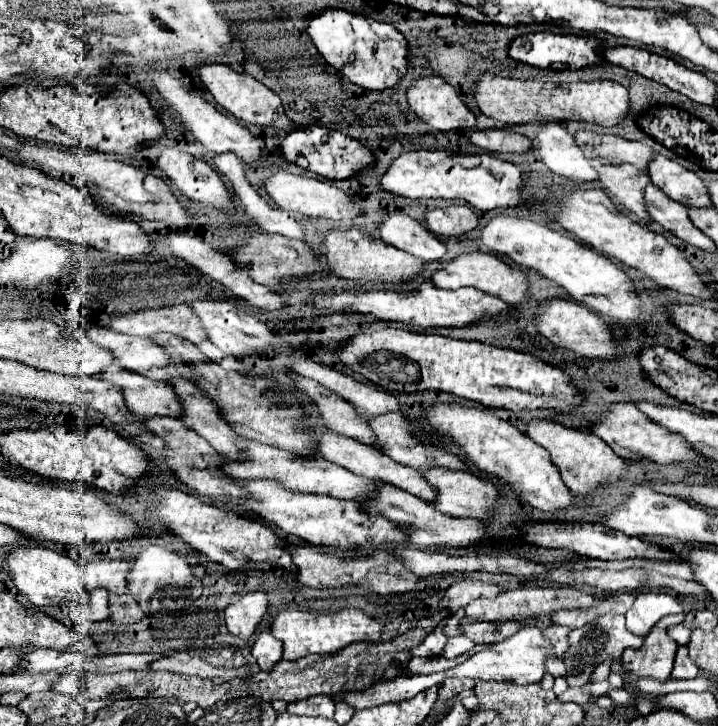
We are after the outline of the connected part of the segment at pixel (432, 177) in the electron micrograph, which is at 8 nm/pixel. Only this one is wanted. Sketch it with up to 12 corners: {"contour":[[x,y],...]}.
{"contour":[[408,151],[378,179],[408,199],[514,207],[520,169],[490,153]]}

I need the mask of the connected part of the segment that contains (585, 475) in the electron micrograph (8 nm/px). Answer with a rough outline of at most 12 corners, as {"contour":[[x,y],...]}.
{"contour":[[548,419],[524,433],[584,497],[618,479],[626,461],[600,437]]}

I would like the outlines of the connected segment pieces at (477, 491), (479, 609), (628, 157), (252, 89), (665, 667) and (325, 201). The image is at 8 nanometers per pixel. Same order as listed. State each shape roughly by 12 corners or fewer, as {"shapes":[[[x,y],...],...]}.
{"shapes":[[[428,469],[430,505],[452,517],[484,517],[496,487],[468,471]],[[556,587],[502,591],[474,599],[470,621],[510,621],[564,607]],[[576,131],[592,159],[612,157],[644,169],[652,149],[610,133]],[[224,63],[196,71],[236,119],[292,129],[280,97]],[[660,621],[640,649],[622,653],[634,677],[664,681],[672,673],[678,643]],[[288,171],[264,189],[304,217],[354,219],[360,207],[338,187]]]}

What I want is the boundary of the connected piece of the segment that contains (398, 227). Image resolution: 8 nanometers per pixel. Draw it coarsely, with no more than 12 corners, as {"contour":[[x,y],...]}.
{"contour":[[406,213],[376,227],[378,239],[422,261],[446,247]]}

